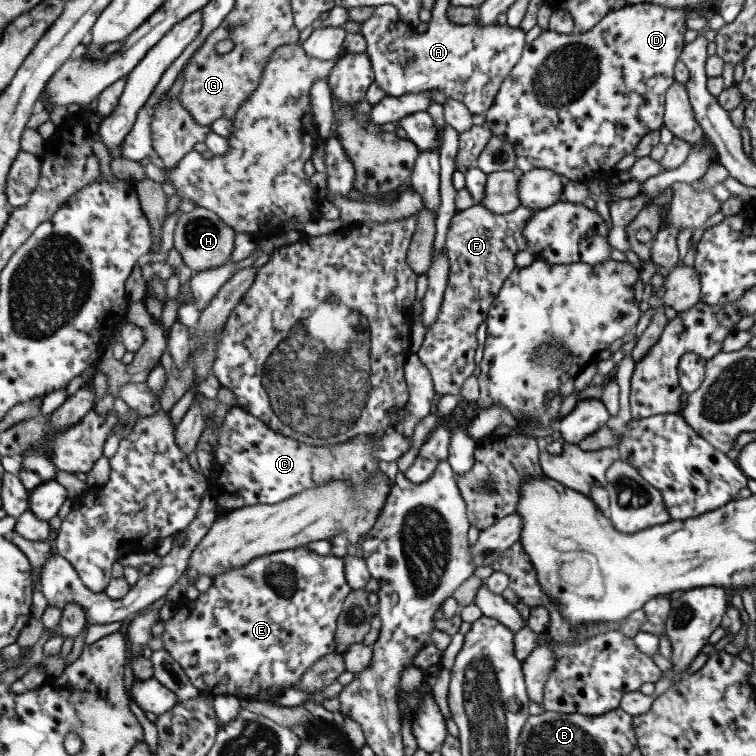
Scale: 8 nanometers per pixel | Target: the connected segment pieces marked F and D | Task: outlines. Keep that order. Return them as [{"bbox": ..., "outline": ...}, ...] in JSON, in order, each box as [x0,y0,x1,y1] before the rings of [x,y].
[{"bbox":[417,204,538,396],"outline":[[[473,204],[456,212],[446,238],[445,254],[449,265],[448,282],[438,320],[426,330],[417,352],[430,372],[434,390],[441,395],[458,396],[462,384],[476,370],[474,362],[478,326],[486,320],[493,301],[516,266],[516,254],[527,250],[524,229],[538,209],[524,205],[506,214],[496,214],[484,205]]]},{"bbox":[484,2,689,184],"outline":[[[650,2],[626,4],[603,16],[600,23],[596,24],[589,32],[564,35],[547,30],[532,40],[530,44],[526,43],[520,60],[503,80],[492,106],[484,113],[485,122],[488,123],[492,136],[496,135],[514,147],[516,168],[522,173],[532,169],[547,168],[560,173],[562,180],[581,182],[600,180],[600,182],[611,184],[617,174],[615,168],[618,161],[634,152],[645,134],[652,132],[652,130],[658,130],[663,125],[665,92],[675,81],[674,64],[678,62],[685,45],[684,34],[688,30],[685,27],[685,20],[689,10],[688,6],[686,8],[666,8],[662,4]]]}]

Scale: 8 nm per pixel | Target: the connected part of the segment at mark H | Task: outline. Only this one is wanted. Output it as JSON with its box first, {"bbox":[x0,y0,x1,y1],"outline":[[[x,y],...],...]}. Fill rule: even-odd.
{"bbox":[174,206,236,272],"outline":[[[196,206],[190,212],[182,213],[174,230],[174,247],[182,254],[186,267],[194,272],[224,265],[234,252],[236,232],[227,226],[216,213]]]}

